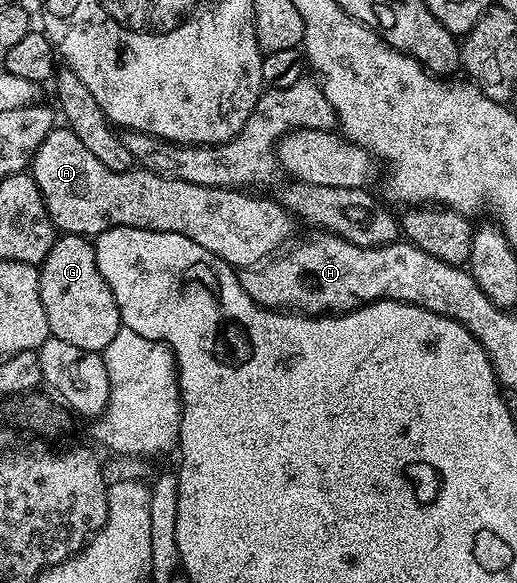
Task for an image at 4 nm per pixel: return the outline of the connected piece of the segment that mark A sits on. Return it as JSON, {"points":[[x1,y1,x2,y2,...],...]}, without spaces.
{"points":[[55,128,39,144,31,163,31,173,45,201,50,219,58,231,67,234,96,236,116,226,179,232,195,240,195,244,203,244,207,252,219,256,228,266,253,268,276,255,286,245,284,242,293,230,294,219,277,200,272,202,269,198,252,198,249,195,252,193,241,190,220,190,214,186,200,186,183,180,164,178,140,168,127,172,111,172,107,164,95,160,95,156,91,156,87,148,83,148,83,140,79,140,79,136,75,136,68,128]]}

